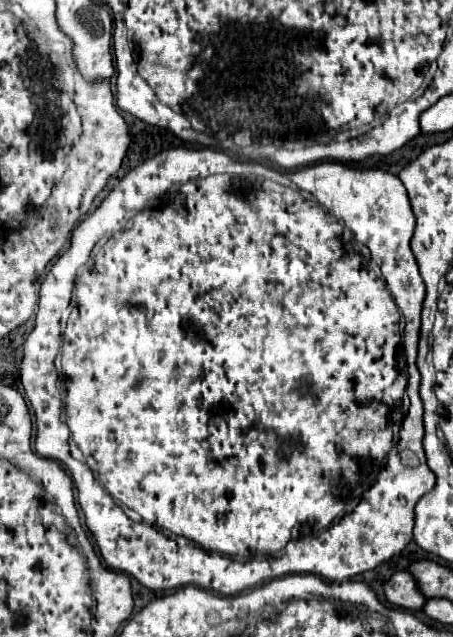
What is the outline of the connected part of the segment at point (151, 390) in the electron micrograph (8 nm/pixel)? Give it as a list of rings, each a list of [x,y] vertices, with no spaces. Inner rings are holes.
[[[199,147],[199,148],[191,148],[191,149],[189,149],[189,150],[187,150],[187,148],[171,148],[171,150],[163,150],[163,152],[159,152],[159,154],[157,154],[157,156],[153,156],[153,158],[149,158],[149,160],[145,160],[145,162],[143,162],[143,164],[141,164],[141,166],[137,166],[137,168],[135,168],[135,170],[131,170],[131,172],[129,172],[129,174],[127,174],[127,176],[125,176],[125,178],[121,178],[121,180],[119,180],[119,182],[115,182],[115,184],[113,184],[113,188],[111,188],[111,192],[109,192],[109,196],[107,196],[107,198],[105,198],[105,200],[103,200],[103,202],[101,202],[101,206],[99,206],[99,208],[97,208],[97,210],[95,210],[95,212],[93,212],[93,214],[89,214],[89,218],[87,218],[87,220],[83,220],[83,222],[81,222],[81,224],[79,224],[79,226],[77,226],[77,228],[75,228],[75,230],[73,230],[73,236],[71,236],[71,244],[69,244],[69,248],[67,248],[67,250],[65,250],[65,252],[63,252],[63,254],[61,254],[61,256],[59,256],[59,258],[57,258],[57,262],[55,262],[55,264],[53,264],[53,266],[51,266],[51,270],[49,270],[49,274],[47,274],[47,276],[45,276],[45,280],[43,280],[43,282],[41,282],[41,290],[39,290],[39,310],[37,310],[37,316],[35,316],[35,328],[33,328],[33,332],[31,332],[31,334],[29,334],[29,338],[27,338],[27,340],[25,340],[25,356],[23,356],[23,362],[21,362],[21,384],[23,384],[23,388],[25,388],[25,394],[27,394],[27,398],[29,398],[29,402],[31,402],[31,406],[33,406],[33,410],[35,410],[35,420],[37,420],[37,438],[35,438],[35,450],[37,450],[37,454],[39,454],[39,456],[43,456],[43,458],[51,458],[51,460],[59,460],[59,462],[63,462],[63,464],[65,464],[65,466],[67,466],[67,470],[69,470],[69,474],[71,474],[71,478],[73,478],[73,482],[75,482],[75,488],[77,488],[77,494],[79,494],[79,496],[77,496],[77,498],[79,498],[79,506],[81,506],[81,510],[83,510],[83,514],[85,514],[85,524],[87,524],[87,528],[89,528],[89,532],[91,532],[91,534],[93,534],[93,538],[95,538],[95,542],[97,542],[97,546],[99,546],[99,552],[101,552],[101,558],[103,558],[103,560],[105,560],[105,564],[107,564],[107,568],[111,568],[111,570],[117,570],[117,572],[125,572],[125,574],[131,574],[131,576],[133,576],[133,578],[137,578],[137,580],[139,580],[139,582],[141,582],[141,584],[143,584],[143,586],[145,586],[145,588],[149,588],[149,590],[153,590],[153,592],[155,592],[155,590],[169,590],[169,588],[179,588],[179,586],[199,586],[199,588],[205,588],[205,590],[213,590],[213,592],[217,592],[217,594],[223,594],[223,596],[233,596],[233,594],[239,594],[239,592],[243,592],[243,590],[249,590],[249,588],[253,588],[253,586],[257,586],[257,584],[261,584],[261,582],[267,582],[267,580],[273,580],[273,578],[279,578],[279,576],[283,576],[283,574],[315,574],[315,576],[319,576],[319,578],[325,578],[325,580],[329,580],[329,582],[343,582],[343,580],[347,580],[347,578],[353,578],[353,576],[357,576],[357,574],[361,574],[361,572],[367,572],[367,570],[373,570],[373,568],[375,568],[375,566],[379,566],[379,564],[381,564],[381,562],[385,562],[385,560],[389,560],[389,558],[391,558],[391,556],[395,556],[395,554],[399,554],[399,552],[401,552],[401,550],[403,550],[403,548],[405,548],[405,546],[407,546],[407,544],[409,544],[409,542],[411,542],[411,538],[413,538],[413,524],[415,524],[415,514],[413,514],[413,508],[415,508],[415,504],[417,504],[417,502],[419,502],[419,498],[421,498],[421,496],[425,496],[425,494],[427,494],[427,492],[431,492],[431,490],[433,490],[433,488],[435,488],[435,474],[433,474],[433,472],[431,472],[431,470],[429,470],[429,466],[427,466],[427,460],[425,460],[425,452],[423,452],[423,436],[424,436],[424,425],[423,425],[423,413],[424,413],[424,410],[423,410],[423,403],[422,403],[422,400],[421,400],[421,398],[420,398],[420,395],[419,395],[419,386],[420,386],[420,380],[421,380],[421,376],[419,376],[419,372],[417,372],[417,366],[415,366],[415,358],[417,358],[417,353],[418,353],[418,342],[419,342],[419,330],[417,330],[417,318],[419,318],[419,320],[421,320],[421,308],[423,308],[423,298],[425,298],[425,284],[423,284],[423,280],[421,280],[421,274],[419,274],[419,268],[417,268],[417,262],[415,262],[415,256],[413,256],[413,252],[411,252],[411,246],[409,246],[409,242],[411,242],[411,236],[413,236],[413,230],[415,230],[415,216],[413,216],[413,210],[411,210],[411,204],[409,204],[409,198],[407,198],[407,190],[405,190],[405,186],[403,186],[403,184],[401,184],[401,182],[399,182],[399,178],[397,178],[397,176],[393,176],[393,174],[389,174],[389,172],[383,172],[383,170],[377,170],[377,168],[371,168],[371,170],[363,170],[363,168],[353,168],[353,166],[347,166],[347,164],[343,164],[343,162],[319,162],[319,164],[311,164],[311,166],[305,166],[305,168],[303,168],[303,170],[297,170],[297,171],[294,171],[294,172],[278,172],[278,171],[276,171],[276,170],[274,170],[274,169],[272,169],[272,168],[269,168],[269,167],[268,167],[268,166],[267,166],[267,165],[263,165],[263,164],[261,164],[261,163],[255,163],[255,162],[240,162],[240,161],[235,161],[235,160],[231,160],[231,158],[229,158],[229,156],[227,156],[227,154],[225,154],[225,152],[219,152],[219,150],[216,150],[216,149],[215,149],[215,150],[214,150],[214,149],[212,149],[212,148],[210,148],[210,147]],[[353,234],[355,234],[355,238],[357,238],[357,240],[359,240],[359,242],[360,242],[360,243],[362,243],[362,244],[364,244],[364,245],[365,245],[365,246],[367,246],[367,248],[368,248],[368,249],[369,249],[369,252],[370,252],[370,258],[369,258],[369,259],[370,259],[370,262],[371,262],[371,263],[377,263],[377,265],[376,265],[376,269],[373,269],[373,268],[369,268],[369,266],[367,266],[367,262],[365,262],[365,260],[363,260],[363,254],[361,254],[361,250],[359,250],[359,242],[357,242],[357,240],[355,240],[355,238],[353,238]],[[399,346],[402,346],[402,348],[403,348],[403,351],[404,351],[404,353],[405,353],[405,355],[406,355],[406,362],[407,362],[407,363],[406,363],[406,364],[407,364],[407,372],[408,372],[408,373],[407,373],[407,374],[408,374],[408,380],[407,380],[407,378],[405,378],[405,374],[403,374],[403,370],[401,370],[401,360],[399,360]],[[403,384],[405,384],[405,386],[407,386],[407,387],[406,387],[406,393],[407,393],[407,394],[409,394],[409,400],[411,400],[411,406],[409,406],[409,412],[407,412],[407,416],[405,416],[405,420],[403,420],[403,424],[401,424],[401,430],[399,430],[399,424],[395,424],[395,422],[397,422],[397,416],[389,416],[389,414],[391,414],[391,410],[395,410],[395,408],[397,408],[397,406],[399,406],[399,402],[401,402],[401,398],[403,398],[403,394],[405,394],[405,390],[403,390]],[[349,500],[359,500],[359,504],[357,504],[357,506],[355,506],[355,510],[353,510],[353,512],[349,512],[349,514],[345,514],[345,516],[343,516],[343,518],[339,518],[339,520],[335,520],[335,518],[337,518],[337,514],[343,514],[343,512],[345,512],[345,506],[347,506],[347,504],[349,504]],[[305,526],[321,526],[321,528],[324,528],[324,529],[322,529],[322,530],[321,530],[321,531],[319,531],[319,534],[317,534],[317,536],[314,536],[314,535],[303,535],[303,536],[302,536],[302,537],[300,537],[300,538],[299,538],[299,536],[301,536],[301,532],[303,532],[303,528],[305,528]],[[221,554],[229,554],[229,556],[231,556],[231,554],[233,554],[233,556],[241,556],[241,558],[255,558],[255,556],[257,556],[257,558],[259,558],[259,556],[269,556],[269,554],[271,554],[271,556],[269,556],[269,558],[263,558],[263,560],[247,560],[247,562],[237,562],[237,560],[233,560],[233,558],[221,558]]]

